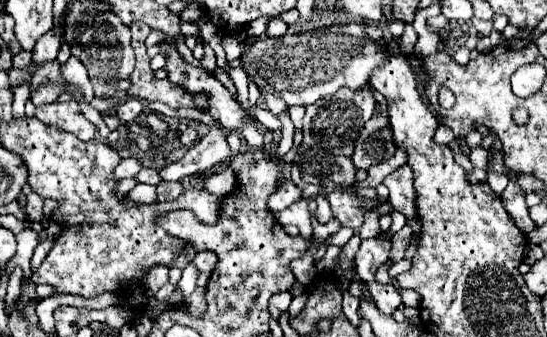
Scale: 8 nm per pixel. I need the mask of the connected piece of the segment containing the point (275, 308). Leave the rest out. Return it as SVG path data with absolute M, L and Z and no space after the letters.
M279 292L269 300L269 312L275 318L279 318L289 308L289 304L291 304L291 294L289 292Z

